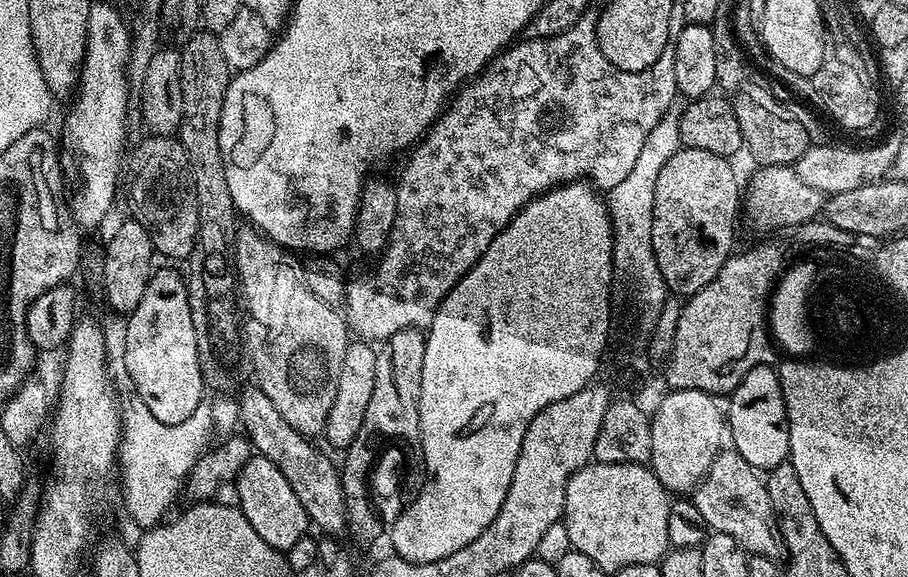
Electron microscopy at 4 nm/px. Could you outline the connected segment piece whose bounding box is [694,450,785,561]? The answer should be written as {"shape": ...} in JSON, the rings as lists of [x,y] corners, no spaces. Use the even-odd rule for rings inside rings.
{"shape":[[[722,450],[714,458],[710,470],[694,489],[694,499],[702,518],[712,532],[730,534],[745,552],[779,561],[785,555],[784,542],[770,506],[770,494],[765,477],[742,454]]]}

